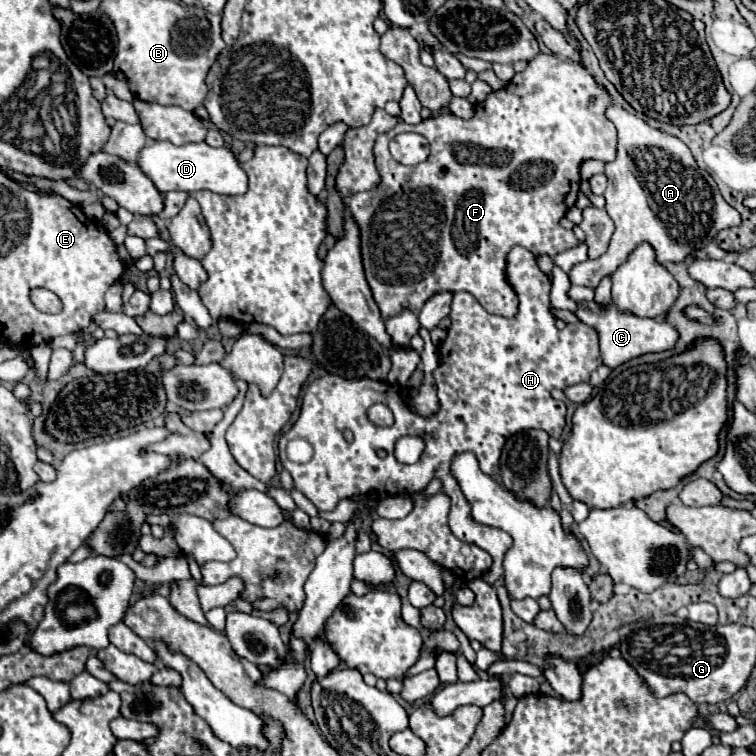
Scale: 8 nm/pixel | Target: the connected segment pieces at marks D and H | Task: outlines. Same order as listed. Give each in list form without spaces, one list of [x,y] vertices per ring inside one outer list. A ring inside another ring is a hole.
[[[156,140],[154,144],[142,148],[138,156],[138,164],[148,174],[148,178],[156,184],[156,188],[164,194],[174,190],[184,190],[190,194],[198,190],[210,190],[216,194],[238,196],[248,190],[248,174],[244,172],[242,164],[232,154],[232,150],[226,146],[212,148],[206,142],[174,146],[172,142]]]
[[[512,248],[506,258],[506,278],[516,288],[516,294],[520,296],[520,308],[514,318],[502,318],[496,314],[488,314],[482,310],[480,302],[468,294],[468,292],[456,292],[452,302],[452,314],[450,314],[450,328],[446,340],[440,344],[440,366],[434,370],[436,380],[436,392],[438,392],[438,412],[432,416],[420,416],[412,414],[402,390],[394,384],[370,380],[370,378],[344,378],[338,374],[326,374],[318,380],[314,380],[302,400],[302,410],[296,426],[292,426],[286,434],[280,438],[280,462],[286,466],[286,470],[292,474],[296,490],[300,490],[320,512],[330,512],[336,508],[340,500],[352,498],[352,496],[368,496],[376,500],[384,500],[388,496],[396,494],[408,494],[412,496],[416,490],[422,490],[432,478],[438,478],[442,482],[442,492],[450,496],[452,510],[450,510],[450,528],[456,538],[462,542],[470,542],[480,546],[492,556],[492,568],[482,576],[488,584],[494,584],[502,576],[502,558],[512,548],[512,538],[500,530],[486,524],[480,524],[470,514],[470,504],[460,490],[458,480],[452,476],[452,456],[462,452],[472,452],[478,458],[480,470],[500,482],[500,452],[506,444],[506,440],[524,430],[524,428],[540,428],[546,430],[552,438],[560,438],[564,426],[566,426],[566,404],[562,400],[554,400],[550,392],[554,388],[566,390],[568,386],[574,386],[578,382],[588,382],[590,372],[596,370],[602,360],[598,352],[598,336],[596,330],[588,325],[578,322],[569,323],[559,330],[556,327],[556,316],[550,312],[550,278],[538,268],[536,258],[526,248]],[[374,402],[386,404],[394,414],[394,424],[388,428],[380,428],[370,424],[366,418],[368,408]],[[350,428],[354,434],[354,440],[348,444],[342,436],[342,432]],[[402,436],[418,436],[424,440],[426,448],[422,452],[422,458],[416,464],[400,464],[394,458],[394,444]],[[292,438],[304,438],[312,444],[314,456],[308,464],[296,464],[286,458],[286,444]],[[384,450],[386,456],[378,456],[376,452]]]

